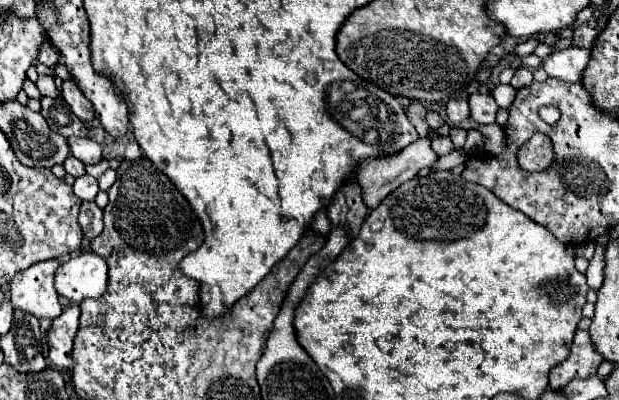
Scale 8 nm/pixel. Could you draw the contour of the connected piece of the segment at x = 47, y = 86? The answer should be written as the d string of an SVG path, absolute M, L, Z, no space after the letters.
M40 77L36 87L40 89L42 95L48 95L48 97L58 97L58 89L56 89L56 83L54 83L54 77Z

